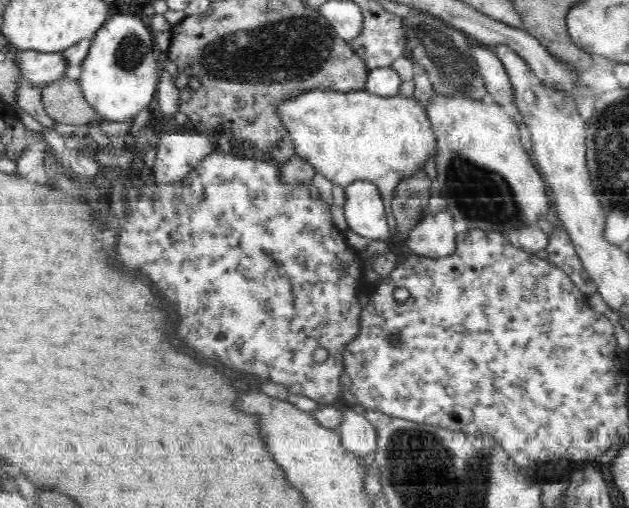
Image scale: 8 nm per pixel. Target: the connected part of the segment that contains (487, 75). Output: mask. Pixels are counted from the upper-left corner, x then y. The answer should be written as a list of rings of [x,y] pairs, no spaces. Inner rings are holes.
[[[471,41],[471,56],[487,88],[488,99],[495,104],[514,103],[514,89],[503,63],[489,49]]]

